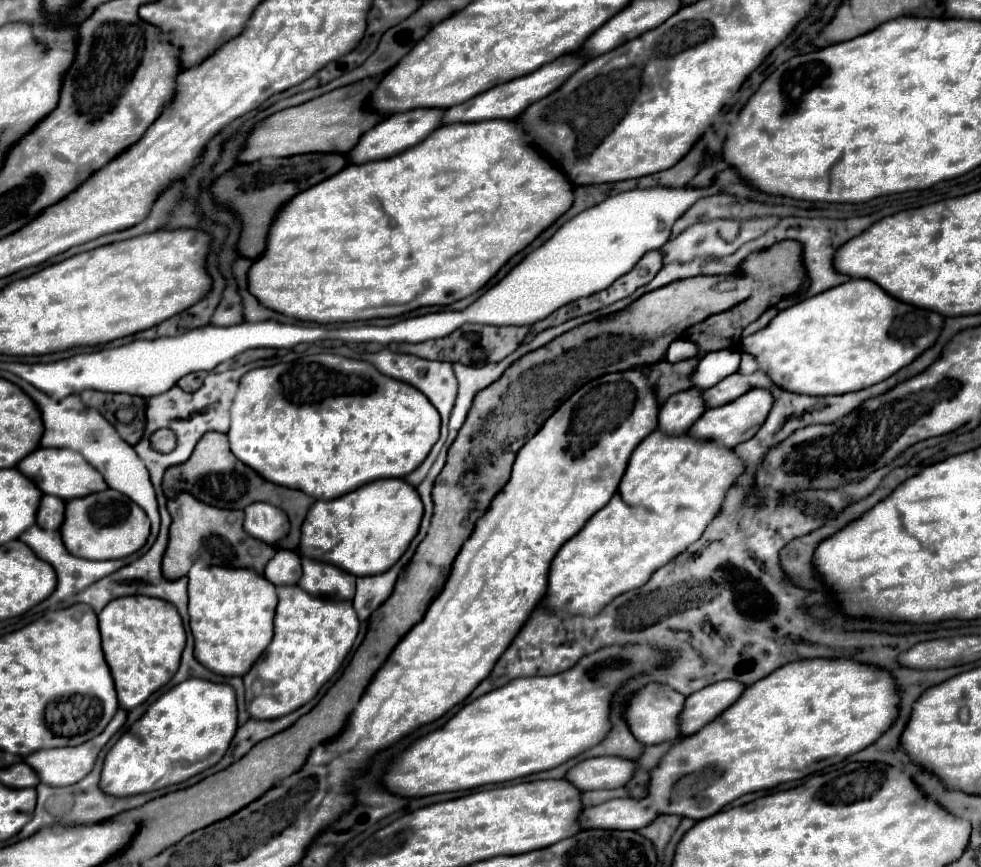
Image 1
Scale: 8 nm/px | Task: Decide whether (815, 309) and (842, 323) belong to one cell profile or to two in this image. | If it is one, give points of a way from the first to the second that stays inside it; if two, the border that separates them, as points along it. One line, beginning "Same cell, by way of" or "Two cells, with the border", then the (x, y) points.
Same cell, by way of (826, 318)

